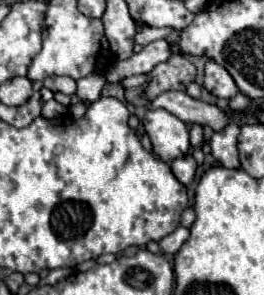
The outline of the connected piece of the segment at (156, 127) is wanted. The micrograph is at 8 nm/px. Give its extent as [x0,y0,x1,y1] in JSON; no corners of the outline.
[143,108,189,162]

